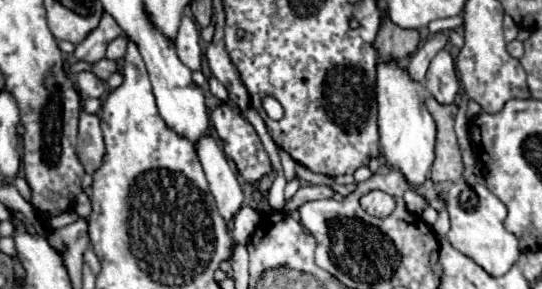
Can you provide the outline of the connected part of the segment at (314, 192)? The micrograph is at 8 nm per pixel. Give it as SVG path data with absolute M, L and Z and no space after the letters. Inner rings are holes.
M301 186L291 202L285 204L285 212L295 212L303 202L319 200L319 198L333 198L335 190L331 186Z

